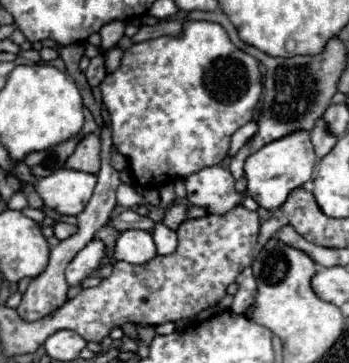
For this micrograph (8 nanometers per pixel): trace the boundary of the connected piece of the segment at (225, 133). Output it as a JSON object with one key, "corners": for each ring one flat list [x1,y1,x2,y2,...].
{"corners":[[187,20,183,24,183,30,181,30,179,36,159,36,155,40,145,40,145,42,133,44,129,50,125,50,121,66,113,74,107,74,107,78,101,82,99,90,101,90,101,96,103,96,105,110,109,114,109,120,111,120,113,146,129,160,131,172,133,172,139,186,143,186,143,188,159,188,159,186,163,186,163,184,167,184,167,182,171,182,175,178,189,176,189,174,195,174,195,172,199,172,203,168,215,166,227,156,229,138,233,136,233,132,253,120,255,104,257,104,257,100,261,96,261,72,259,72,259,62,253,56,241,52,237,46,233,46,233,42,229,40,229,34,225,32,225,28,221,24,207,22,207,20]]}

